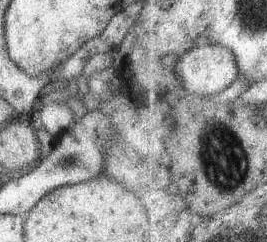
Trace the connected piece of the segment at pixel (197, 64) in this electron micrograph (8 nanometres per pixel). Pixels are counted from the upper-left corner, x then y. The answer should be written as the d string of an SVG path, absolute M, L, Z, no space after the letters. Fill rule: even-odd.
M218 44L195 47L193 50L186 52L177 60L176 73L184 80L184 86L186 86L188 92L207 97L216 96L226 90L241 74L236 54L230 48Z

